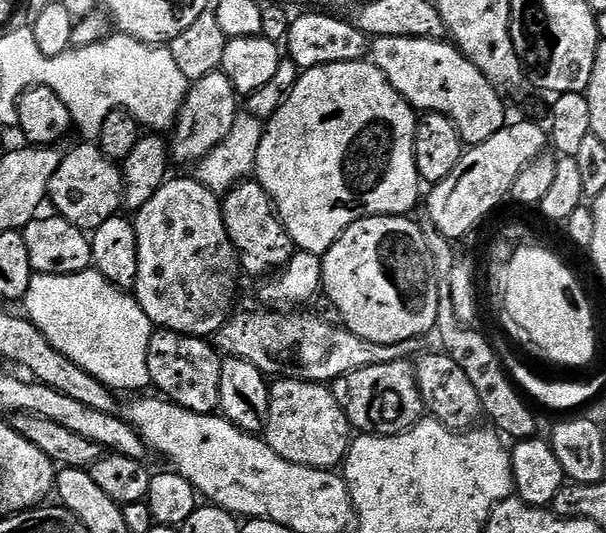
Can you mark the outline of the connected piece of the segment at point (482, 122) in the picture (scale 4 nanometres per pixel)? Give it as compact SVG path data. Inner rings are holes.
M378 36L371 41L370 60L382 70L382 74L386 74L394 90L398 90L398 94L403 96L413 109L424 114L437 112L438 115L448 118L459 130L465 145L471 146L486 142L486 138L498 134L498 130L505 127L506 119L504 120L504 104L500 101L503 100L501 93L496 91L491 82L451 42Z

